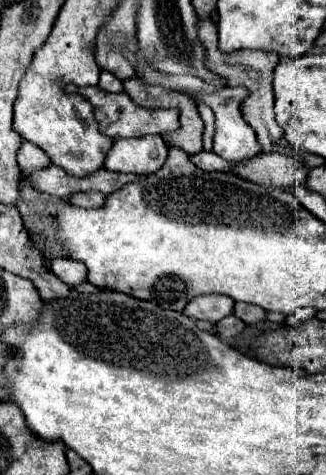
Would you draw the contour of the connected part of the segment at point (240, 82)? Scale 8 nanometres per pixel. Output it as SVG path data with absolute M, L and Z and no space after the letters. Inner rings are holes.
M199 20L199 36L201 36L201 42L207 50L209 68L215 74L227 78L227 86L243 86L243 88L249 90L249 96L243 100L243 106L241 106L243 118L257 132L257 138L263 146L263 152L271 152L273 144L283 136L283 130L275 122L273 84L271 84L271 76L273 76L273 70L279 62L279 56L277 54L265 54L265 52L253 52L253 50L239 50L239 52L233 52L233 54L221 52L219 46L217 46L217 26L211 20ZM267 76L269 76L269 80L267 80Z

